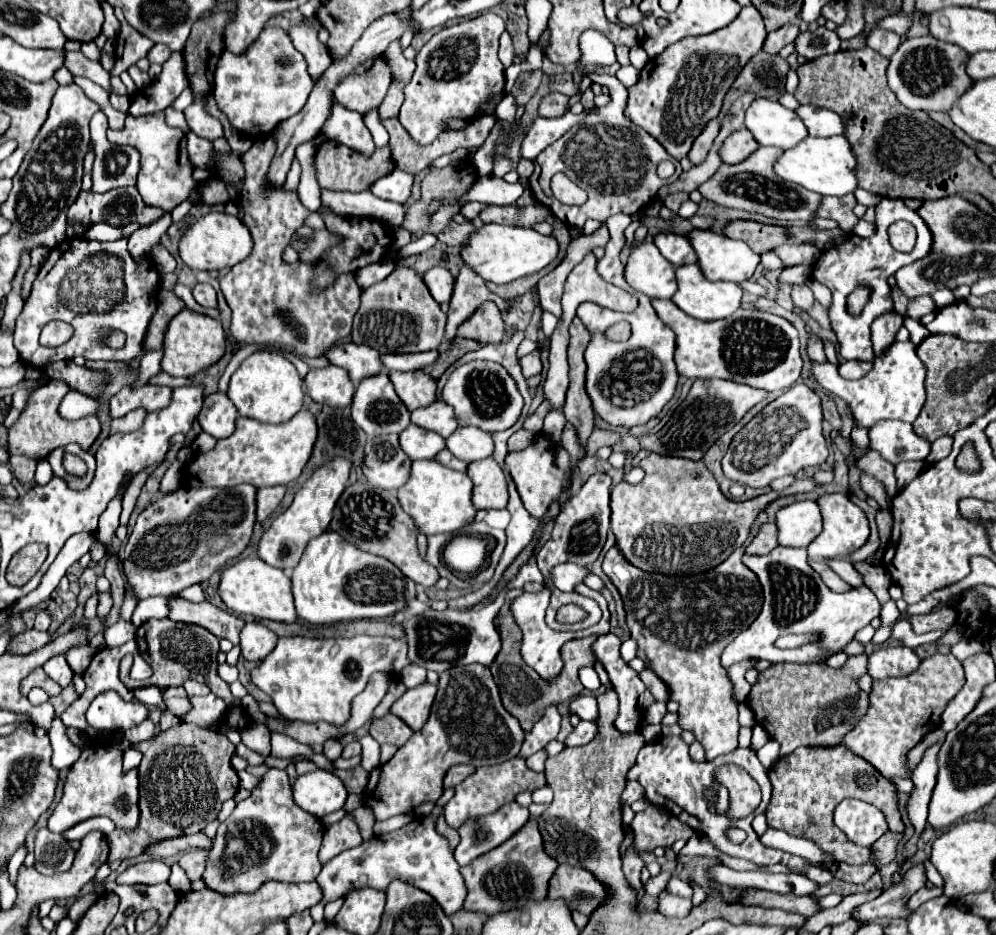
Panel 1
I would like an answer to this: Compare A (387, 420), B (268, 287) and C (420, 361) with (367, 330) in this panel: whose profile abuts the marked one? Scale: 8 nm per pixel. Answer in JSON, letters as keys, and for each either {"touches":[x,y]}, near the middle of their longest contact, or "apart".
{"A":"apart","B":{"touches":[355,314]},"C":{"touches":[408,353]}}

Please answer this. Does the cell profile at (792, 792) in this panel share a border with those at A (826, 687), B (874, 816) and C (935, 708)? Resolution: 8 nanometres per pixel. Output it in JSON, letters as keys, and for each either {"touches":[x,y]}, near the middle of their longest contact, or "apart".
{"A":{"touches":[811,747]},"B":{"touches":[844,832]},"C":{"touches":[864,759]}}

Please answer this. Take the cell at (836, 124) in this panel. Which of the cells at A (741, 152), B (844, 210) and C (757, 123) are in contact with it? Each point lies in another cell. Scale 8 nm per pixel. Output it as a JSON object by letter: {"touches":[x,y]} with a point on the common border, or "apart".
{"A":"apart","B":"apart","C":{"touches":[802,121]}}

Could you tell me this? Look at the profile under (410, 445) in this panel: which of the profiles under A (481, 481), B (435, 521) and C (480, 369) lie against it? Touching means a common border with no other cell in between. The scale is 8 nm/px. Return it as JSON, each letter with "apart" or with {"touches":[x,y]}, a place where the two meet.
{"A":"apart","B":{"touches":[430,458]},"C":"apart"}

